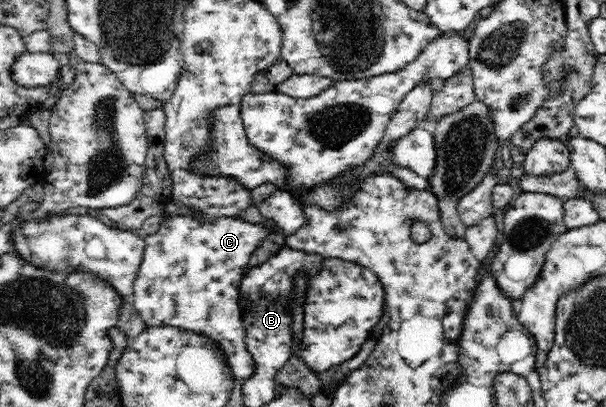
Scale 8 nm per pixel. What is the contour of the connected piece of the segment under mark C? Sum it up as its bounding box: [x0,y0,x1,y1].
[126,215,273,380]

